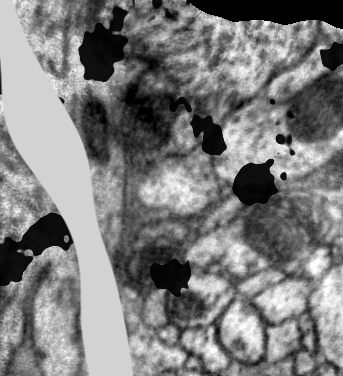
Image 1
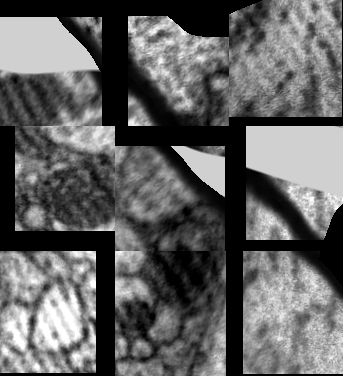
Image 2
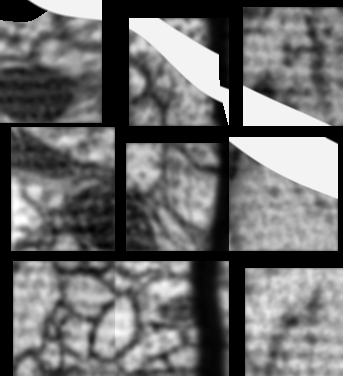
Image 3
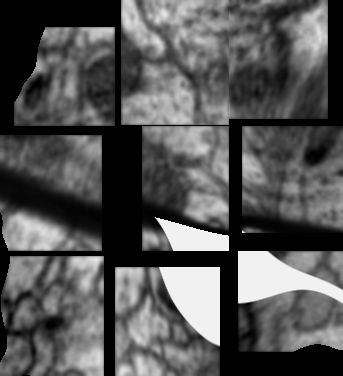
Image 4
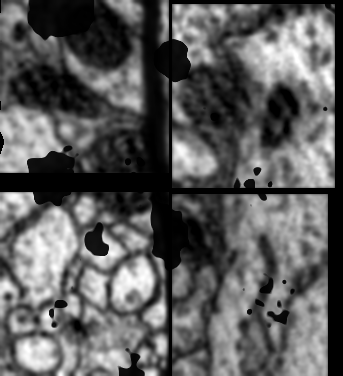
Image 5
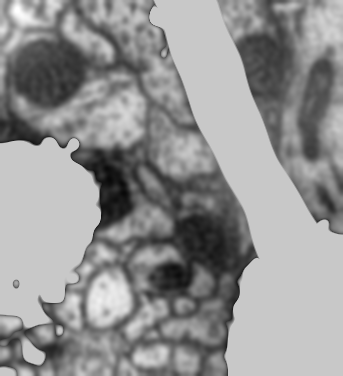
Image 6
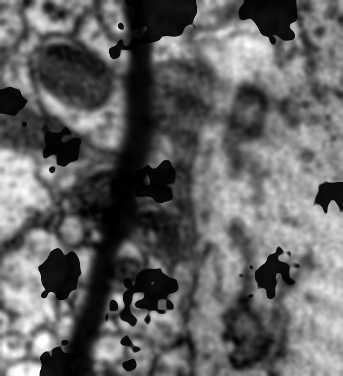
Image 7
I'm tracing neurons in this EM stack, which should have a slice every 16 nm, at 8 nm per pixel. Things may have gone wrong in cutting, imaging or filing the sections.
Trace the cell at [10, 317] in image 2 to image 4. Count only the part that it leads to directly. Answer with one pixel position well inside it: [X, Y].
[86, 267]

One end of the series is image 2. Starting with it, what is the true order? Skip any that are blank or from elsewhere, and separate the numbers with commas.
2, 6, 3, 7, 5, 1, 4

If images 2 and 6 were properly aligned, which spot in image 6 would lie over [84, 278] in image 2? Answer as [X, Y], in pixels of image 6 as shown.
[131, 255]

